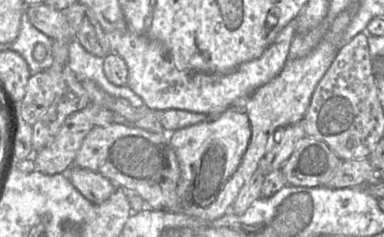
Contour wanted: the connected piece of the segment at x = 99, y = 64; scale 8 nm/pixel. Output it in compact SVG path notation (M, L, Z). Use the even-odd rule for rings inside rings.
M78 40L68 43L67 67L79 81L91 80L111 96L124 98L134 107L141 107L144 102L128 86L117 86L111 83L104 74L103 58L85 50Z

